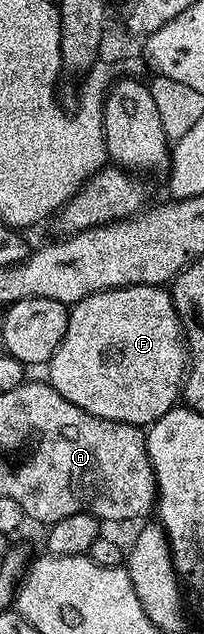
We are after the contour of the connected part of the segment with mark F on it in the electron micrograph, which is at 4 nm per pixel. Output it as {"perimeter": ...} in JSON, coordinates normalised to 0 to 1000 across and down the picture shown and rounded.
{"perimeter":[[[642,450],[407,468],[338,484],[328,525],[240,565],[230,584],[230,601],[284,620],[466,658],[686,675],[799,658],[873,640],[917,596],[917,543],[843,464],[804,451]]]}

